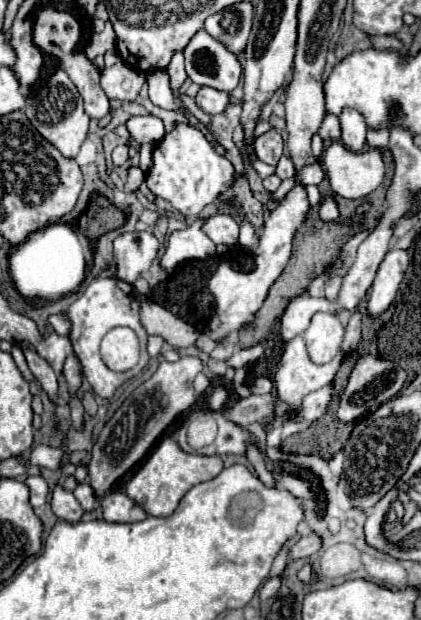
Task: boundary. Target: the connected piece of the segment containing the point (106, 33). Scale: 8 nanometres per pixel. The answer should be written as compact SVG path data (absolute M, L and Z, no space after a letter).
M109 20L105 23L102 36L103 37L92 36L85 47L84 53L90 60L93 60L98 55L104 55L105 52L114 49L116 46L116 34Z

